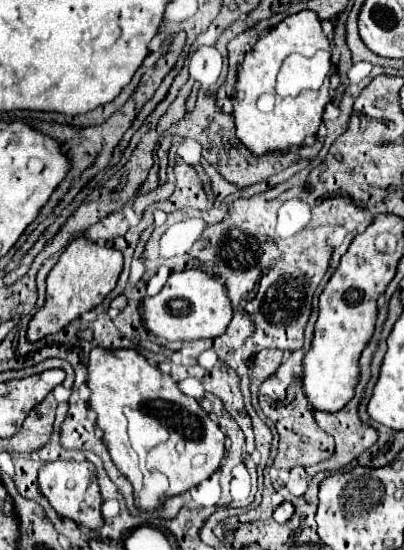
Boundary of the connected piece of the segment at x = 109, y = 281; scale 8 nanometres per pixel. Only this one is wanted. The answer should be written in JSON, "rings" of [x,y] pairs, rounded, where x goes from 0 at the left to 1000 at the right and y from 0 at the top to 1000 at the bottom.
{"rings":[[[213,431],[183,435],[149,464],[134,489],[119,496],[114,518],[114,551],[109,558],[79,576],[69,591],[69,620],[94,620],[124,605],[144,605],[173,584],[208,573],[213,565],[243,558],[267,533],[282,529],[292,500],[302,493],[302,460],[272,449],[248,449]]]}

